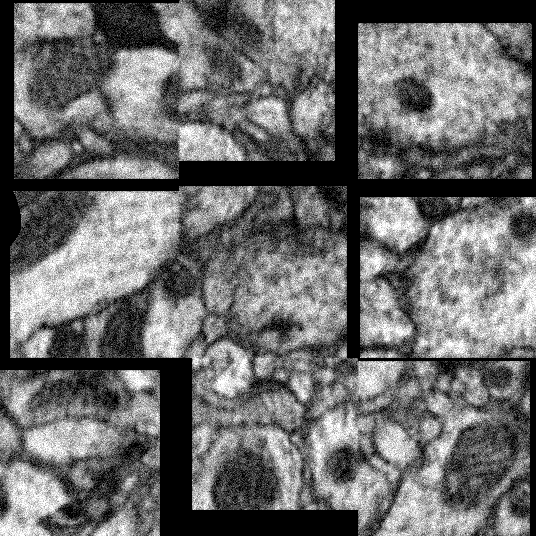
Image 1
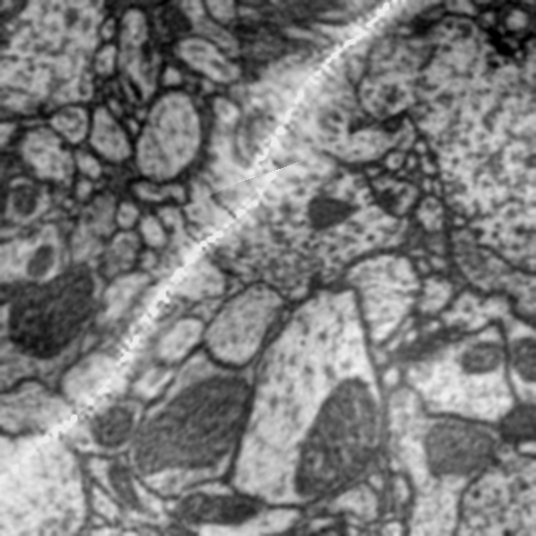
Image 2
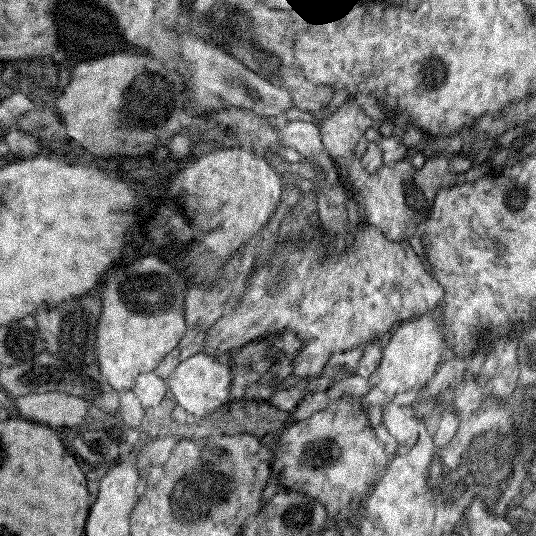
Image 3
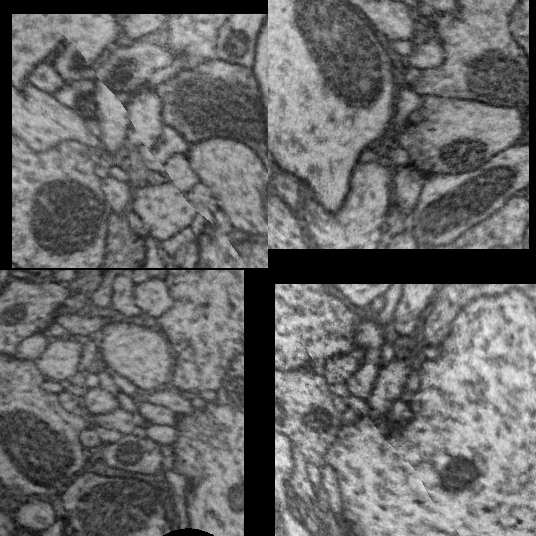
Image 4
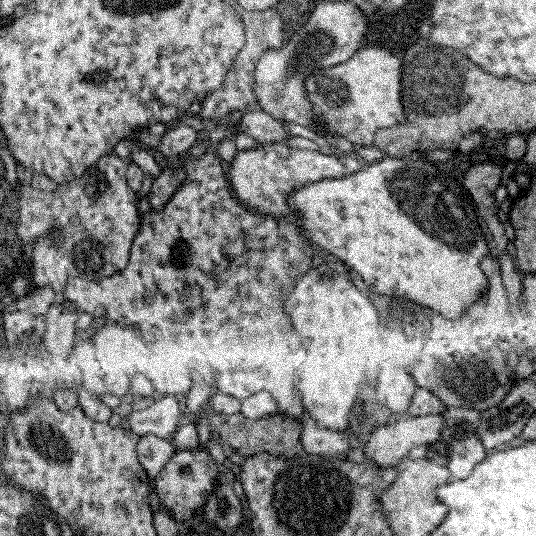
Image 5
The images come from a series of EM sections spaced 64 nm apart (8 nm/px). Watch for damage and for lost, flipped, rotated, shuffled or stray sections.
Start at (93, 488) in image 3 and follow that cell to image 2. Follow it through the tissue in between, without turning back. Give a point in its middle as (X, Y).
(111, 431)

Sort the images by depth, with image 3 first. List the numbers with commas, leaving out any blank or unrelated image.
3, 1, 4, 5, 2

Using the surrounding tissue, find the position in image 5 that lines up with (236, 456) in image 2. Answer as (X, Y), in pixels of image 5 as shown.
(435, 304)

